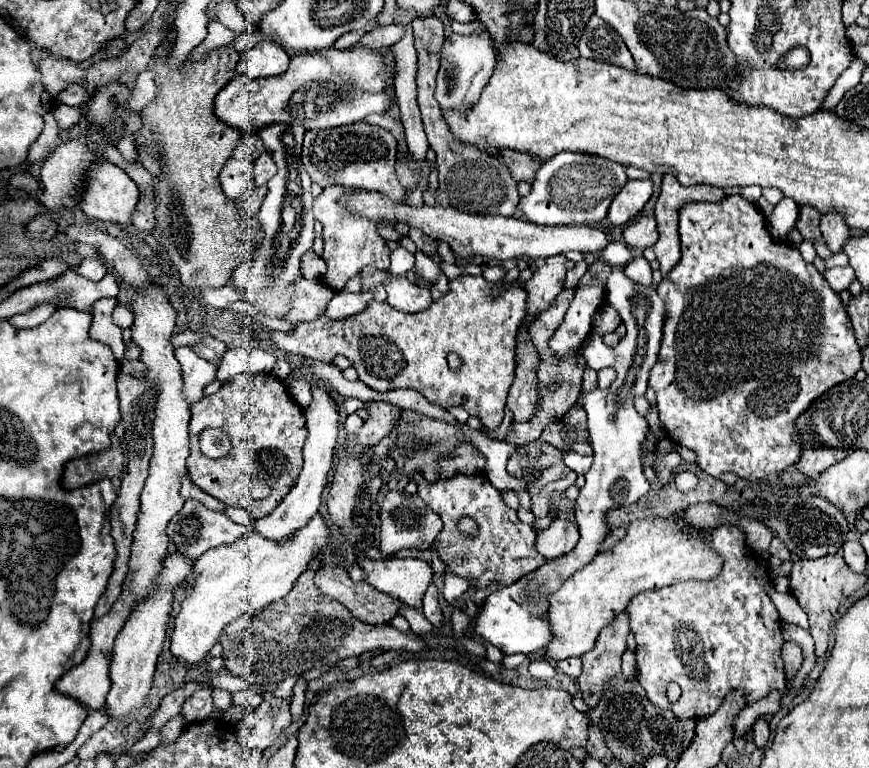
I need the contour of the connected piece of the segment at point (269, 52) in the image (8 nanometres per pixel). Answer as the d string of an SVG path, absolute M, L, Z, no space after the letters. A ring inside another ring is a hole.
M262 41L242 53L242 57L236 65L236 75L252 73L252 79L254 79L254 75L256 77L274 77L274 75L282 75L286 71L288 63L290 63L290 57L278 43Z

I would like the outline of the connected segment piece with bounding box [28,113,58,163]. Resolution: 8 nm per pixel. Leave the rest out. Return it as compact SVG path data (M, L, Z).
M48 113L44 117L44 121L46 123L44 123L44 129L40 133L40 139L30 147L30 155L28 155L30 163L36 163L36 161L48 157L50 151L54 149L54 141L56 141L56 135L58 135L58 125L56 125L52 113Z

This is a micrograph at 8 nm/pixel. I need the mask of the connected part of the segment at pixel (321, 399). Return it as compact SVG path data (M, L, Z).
M312 381L310 391L312 391L312 401L310 401L308 409L304 411L306 429L308 429L308 437L306 437L306 443L304 443L304 469L298 477L298 483L292 487L292 491L286 495L286 499L276 507L274 513L270 513L262 519L256 519L252 523L254 531L258 531L260 535L264 535L272 541L288 539L294 531L304 527L308 523L308 519L312 519L318 513L320 501L322 501L322 491L328 485L328 471L332 469L332 461L334 461L340 413L338 413L338 403L334 401L328 387Z

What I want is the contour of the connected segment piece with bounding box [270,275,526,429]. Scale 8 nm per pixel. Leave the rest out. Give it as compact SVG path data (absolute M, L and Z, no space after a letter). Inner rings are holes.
M464 275L464 277L456 277L450 281L450 291L446 295L442 295L438 301L434 301L430 305L430 309L426 311L420 311L420 313L400 313L396 309L392 309L388 303L378 303L378 301L370 301L370 305L360 313L360 315L352 315L352 317L346 317L342 321L332 321L332 319L326 319L326 315L318 317L316 321L310 321L310 323L302 323L294 329L294 333L278 333L278 331L270 331L270 341L278 347L278 349L284 349L288 353L296 353L296 355L302 355L302 357L308 357L308 359L316 359L316 361L322 361L322 363L332 363L332 359L336 355L344 355L352 361L352 367L358 371L358 379L364 381L368 387L372 387L374 391L380 391L380 393L386 393L386 391L392 391L392 389L416 389L418 393L422 393L430 403L434 405L440 405L444 409L452 407L452 405L460 405L464 407L470 415L478 417L482 421L482 425L486 429L496 429L502 419L504 419L504 407L506 407L506 397L508 397L508 389L514 381L514 367L516 367L516 361L514 361L514 345L516 345L516 331L520 327L520 323L524 321L524 309L526 309L526 291L520 283L508 283L504 287L504 291L498 291L498 285L496 283L488 283L484 277L470 277L470 275ZM450 351L456 351L462 359L464 359L464 365L458 369L458 371L450 371L448 369L448 363L446 363L446 355Z

